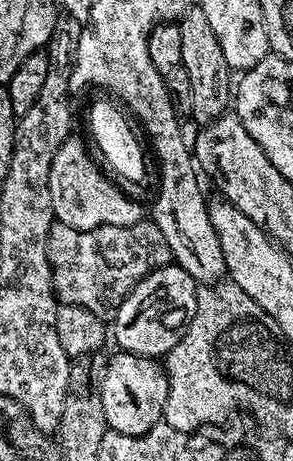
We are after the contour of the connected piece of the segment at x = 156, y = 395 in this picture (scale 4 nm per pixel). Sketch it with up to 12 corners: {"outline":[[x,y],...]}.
{"outline":[[116,351],[100,381],[111,432],[161,424],[168,375],[159,360]]}

